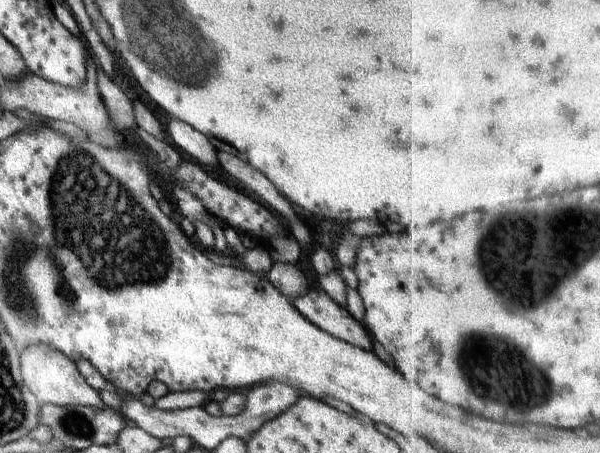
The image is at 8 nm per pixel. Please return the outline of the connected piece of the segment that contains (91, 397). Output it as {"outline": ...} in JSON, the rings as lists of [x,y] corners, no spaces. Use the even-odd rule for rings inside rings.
{"outline":[[[35,344],[35,346],[27,346],[21,350],[21,374],[23,374],[23,380],[25,380],[31,394],[37,398],[40,405],[52,404],[62,407],[83,405],[103,408],[103,400],[81,376],[76,363],[47,344]]]}

